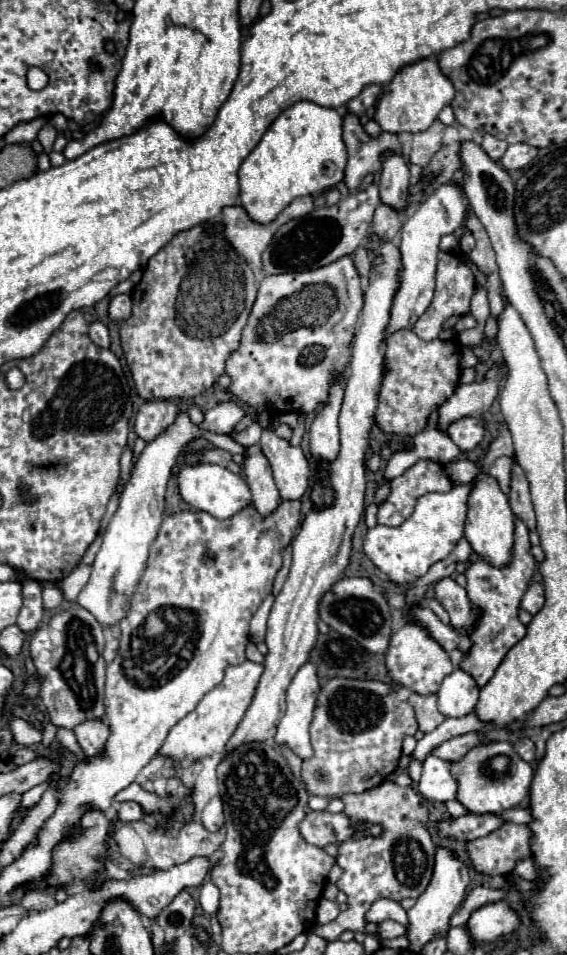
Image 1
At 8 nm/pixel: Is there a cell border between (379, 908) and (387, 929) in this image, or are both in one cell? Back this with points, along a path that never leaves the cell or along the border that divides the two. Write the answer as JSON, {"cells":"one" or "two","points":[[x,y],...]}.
{"cells":"two","points":[[378,924],[382,921],[385,921],[386,919],[391,919],[392,921],[407,926]]}

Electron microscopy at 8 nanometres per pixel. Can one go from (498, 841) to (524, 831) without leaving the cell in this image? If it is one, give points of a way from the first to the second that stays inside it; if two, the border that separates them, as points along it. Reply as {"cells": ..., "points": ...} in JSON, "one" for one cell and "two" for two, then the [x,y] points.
{"cells":"one","points":[[498,845]]}

